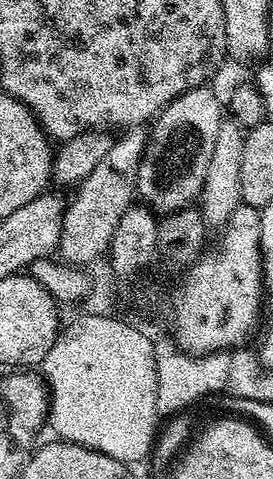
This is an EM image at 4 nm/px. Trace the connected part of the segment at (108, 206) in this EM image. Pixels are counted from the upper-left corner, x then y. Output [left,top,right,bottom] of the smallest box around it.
[58,127,150,267]

